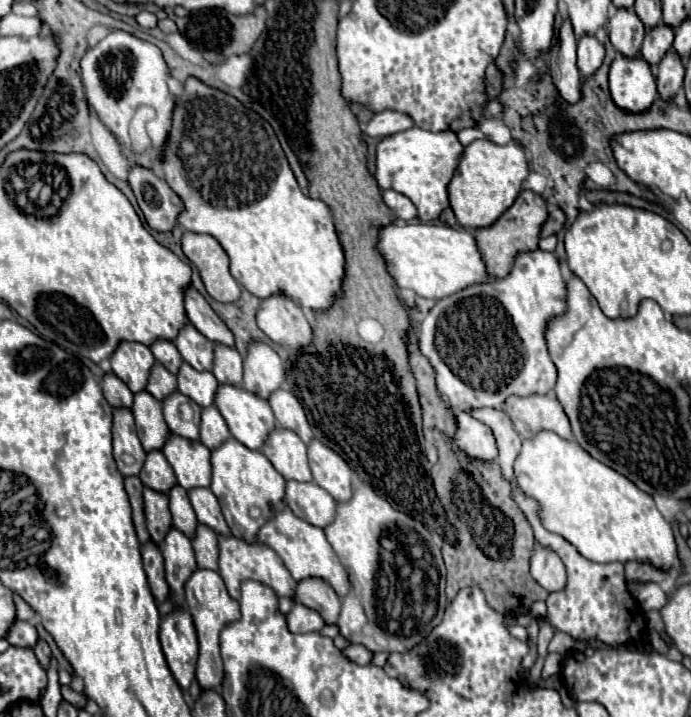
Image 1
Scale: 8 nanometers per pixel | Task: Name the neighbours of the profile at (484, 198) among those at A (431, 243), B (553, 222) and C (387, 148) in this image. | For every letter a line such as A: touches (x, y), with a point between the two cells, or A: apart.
A: touches (465, 228)
B: apart
C: touches (452, 176)

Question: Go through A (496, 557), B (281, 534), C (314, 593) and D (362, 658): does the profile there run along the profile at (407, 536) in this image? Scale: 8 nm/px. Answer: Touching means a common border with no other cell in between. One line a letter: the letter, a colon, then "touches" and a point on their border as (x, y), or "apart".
A: touches (445, 573)
B: touches (340, 563)
C: touches (340, 611)
D: touches (363, 646)

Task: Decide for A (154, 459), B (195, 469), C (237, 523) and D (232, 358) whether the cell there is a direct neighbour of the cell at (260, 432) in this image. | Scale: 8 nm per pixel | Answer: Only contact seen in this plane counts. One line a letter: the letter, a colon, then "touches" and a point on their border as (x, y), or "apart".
A: apart
B: apart
C: touches (245, 445)
D: touches (230, 385)

